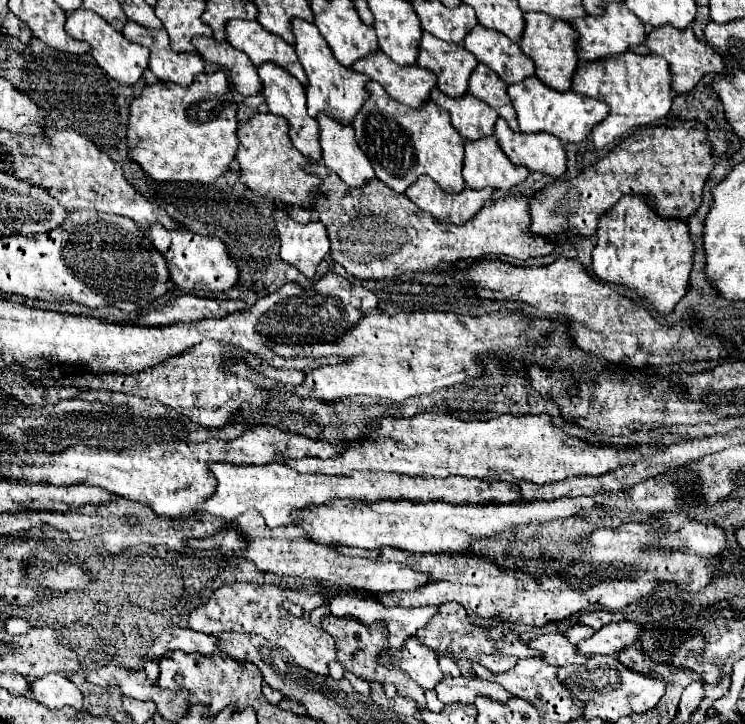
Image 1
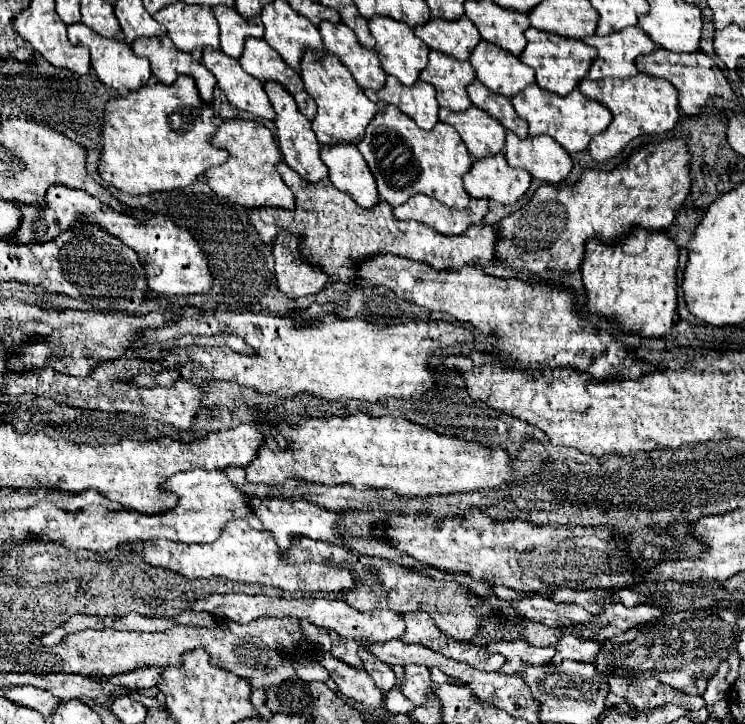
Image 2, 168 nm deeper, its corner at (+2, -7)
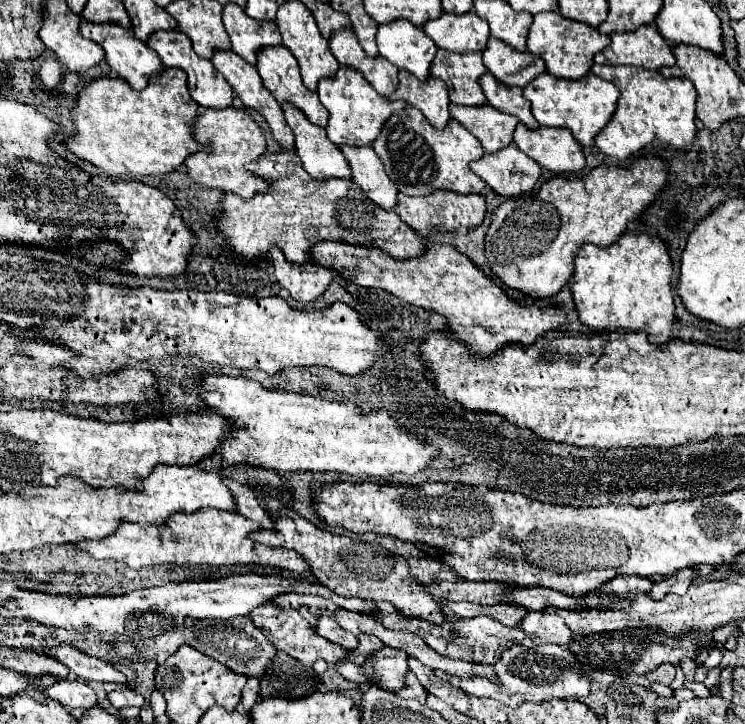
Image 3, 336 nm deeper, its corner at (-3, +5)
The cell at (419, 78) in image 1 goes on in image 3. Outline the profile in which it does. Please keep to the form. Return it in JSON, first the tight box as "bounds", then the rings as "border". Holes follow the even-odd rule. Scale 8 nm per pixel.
{"bounds":[390,70,450,128],"border":[[[400,70],[398,72],[398,88],[390,96],[392,100],[404,100],[410,106],[422,110],[422,114],[428,118],[428,122],[434,128],[444,128],[450,120],[448,114],[448,88],[438,78],[418,80],[414,74]]]}

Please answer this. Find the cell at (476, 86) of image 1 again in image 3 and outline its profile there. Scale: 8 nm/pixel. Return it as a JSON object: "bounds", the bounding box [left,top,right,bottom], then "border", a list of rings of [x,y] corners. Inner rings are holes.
{"bounds":[478,72,540,128],"border":[[[486,72],[478,82],[480,82],[490,106],[494,106],[500,112],[506,112],[506,114],[520,118],[520,122],[524,122],[528,128],[540,126],[532,116],[530,102],[522,96],[522,88],[500,84],[490,72]]]}

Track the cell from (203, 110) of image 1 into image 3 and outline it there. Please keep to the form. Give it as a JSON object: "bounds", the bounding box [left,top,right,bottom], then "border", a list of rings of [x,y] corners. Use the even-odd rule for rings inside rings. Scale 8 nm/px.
{"bounds":[66,68,206,178],"border":[[[162,68],[156,76],[150,78],[148,86],[140,92],[132,90],[132,86],[126,80],[108,76],[92,82],[88,88],[80,92],[78,102],[72,110],[72,120],[78,134],[66,140],[66,146],[78,158],[88,160],[94,166],[102,168],[108,176],[138,178],[138,176],[170,174],[178,166],[182,166],[190,154],[196,154],[202,148],[206,148],[194,138],[194,120],[198,114],[200,106],[190,98],[188,76],[180,68]]]}

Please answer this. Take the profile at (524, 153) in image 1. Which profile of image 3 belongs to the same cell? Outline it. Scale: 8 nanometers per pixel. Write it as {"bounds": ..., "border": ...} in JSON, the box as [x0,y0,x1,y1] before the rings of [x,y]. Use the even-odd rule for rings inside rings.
{"bounds":[514,122,586,172],"border":[[[520,122],[514,132],[514,144],[550,172],[578,172],[586,164],[582,146],[568,128],[540,126],[530,130]]]}

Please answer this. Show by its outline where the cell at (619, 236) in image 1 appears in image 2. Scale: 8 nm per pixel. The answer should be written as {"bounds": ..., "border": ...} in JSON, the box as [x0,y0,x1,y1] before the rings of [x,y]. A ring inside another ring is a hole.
{"bounds":[581,228,679,338],"border":[[[633,228],[627,238],[615,244],[589,240],[581,262],[581,278],[587,294],[587,308],[599,318],[615,318],[623,332],[633,332],[645,338],[665,336],[677,318],[677,258],[679,250],[665,232]]]}

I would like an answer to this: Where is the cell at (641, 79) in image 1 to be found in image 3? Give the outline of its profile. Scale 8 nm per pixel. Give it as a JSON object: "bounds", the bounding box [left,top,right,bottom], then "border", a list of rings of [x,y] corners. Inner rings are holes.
{"bounds":[590,64,696,160],"border":[[[594,64],[590,72],[604,80],[614,82],[620,90],[618,108],[614,116],[594,140],[604,154],[624,160],[630,154],[644,148],[646,144],[654,144],[654,142],[662,142],[670,148],[680,148],[680,150],[688,150],[692,146],[694,134],[696,134],[696,124],[694,124],[696,92],[690,80],[664,78],[658,70],[606,68],[598,64]]]}

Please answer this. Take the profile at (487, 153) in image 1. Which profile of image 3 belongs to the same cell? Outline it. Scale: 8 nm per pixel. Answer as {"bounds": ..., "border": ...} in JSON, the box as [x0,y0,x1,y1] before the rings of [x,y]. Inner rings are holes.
{"bounds":[470,144,540,196],"border":[[[512,144],[470,162],[470,170],[500,196],[520,196],[530,192],[540,176],[540,166]]]}

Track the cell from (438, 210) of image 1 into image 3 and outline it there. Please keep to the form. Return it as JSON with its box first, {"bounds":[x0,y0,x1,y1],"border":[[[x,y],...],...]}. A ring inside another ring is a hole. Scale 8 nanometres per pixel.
{"bounds":[394,190,486,236],"border":[[[434,190],[428,196],[406,196],[400,192],[394,210],[410,228],[414,228],[420,236],[426,236],[426,234],[430,234],[432,228],[438,228],[440,232],[454,232],[460,228],[480,226],[484,220],[484,214],[486,214],[486,198],[484,198],[484,194],[466,194],[464,196],[464,194],[450,192],[450,190]]]}

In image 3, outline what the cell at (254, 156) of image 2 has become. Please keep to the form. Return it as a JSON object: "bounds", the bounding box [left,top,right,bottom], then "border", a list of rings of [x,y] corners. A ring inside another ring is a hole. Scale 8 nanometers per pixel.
{"bounds":[184,106,272,198],"border":[[[232,106],[222,108],[222,110],[202,110],[196,118],[194,134],[196,134],[196,140],[200,140],[202,144],[210,142],[210,148],[190,156],[184,162],[188,166],[188,174],[194,182],[204,184],[208,188],[234,192],[242,198],[250,198],[256,192],[264,192],[266,188],[270,188],[270,184],[272,184],[270,180],[260,178],[244,168],[246,162],[258,160],[266,152],[264,130],[260,128],[260,124],[254,118],[250,118],[250,114],[246,110],[236,110]]]}

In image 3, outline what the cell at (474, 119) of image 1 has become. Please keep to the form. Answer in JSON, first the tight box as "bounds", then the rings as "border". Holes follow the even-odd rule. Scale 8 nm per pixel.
{"bounds":[450,104,520,152],"border":[[[450,104],[450,116],[466,126],[482,144],[486,152],[498,152],[500,148],[512,142],[512,134],[516,124],[520,122],[516,116],[498,112],[490,104],[482,106],[458,106]]]}

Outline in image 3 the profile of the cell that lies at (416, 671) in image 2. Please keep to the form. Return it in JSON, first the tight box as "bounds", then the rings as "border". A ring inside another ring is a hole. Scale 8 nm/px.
{"bounds":[364,648,410,692],"border":[[[382,648],[374,660],[368,660],[364,664],[364,672],[368,678],[376,676],[380,688],[398,692],[406,686],[406,674],[410,672],[408,658],[410,656],[404,650]]]}

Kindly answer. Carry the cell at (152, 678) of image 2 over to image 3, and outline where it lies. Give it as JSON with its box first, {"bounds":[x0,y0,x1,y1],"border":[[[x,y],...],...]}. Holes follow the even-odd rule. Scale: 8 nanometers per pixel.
{"bounds":[44,644,128,684],"border":[[[60,644],[56,648],[44,648],[44,652],[52,658],[58,658],[62,664],[66,664],[82,680],[120,682],[120,684],[124,684],[128,680],[114,664],[104,662],[100,658],[90,658],[68,644]]]}

